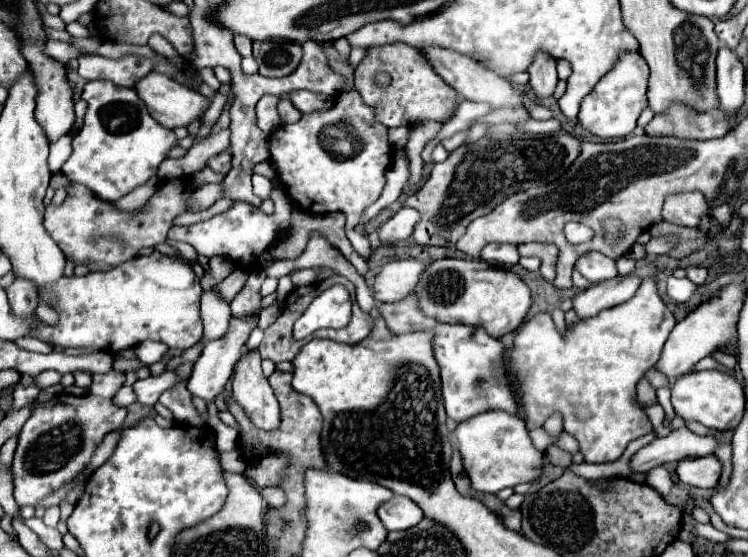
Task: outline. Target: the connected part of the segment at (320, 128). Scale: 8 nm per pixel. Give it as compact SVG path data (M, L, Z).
M326 42L326 56L334 72L348 76L346 90L338 94L336 102L328 110L318 110L312 114L304 114L298 122L280 126L272 138L270 138L270 158L278 166L278 176L290 190L288 194L296 200L300 208L306 208L314 214L328 214L328 212L344 212L348 216L348 228L354 228L360 224L364 210L378 200L382 194L382 188L386 184L386 168L390 166L390 154L392 148L388 144L388 128L378 124L374 118L374 110L366 106L360 98L360 94L354 90L352 80L352 68L348 66L348 60L342 60L334 44Z

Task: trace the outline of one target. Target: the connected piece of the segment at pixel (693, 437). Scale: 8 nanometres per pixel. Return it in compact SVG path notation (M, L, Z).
M686 426L672 430L664 438L654 438L648 446L638 450L630 466L634 472L648 472L650 468L662 466L666 462L680 462L684 458L714 454L720 444L730 444L732 432L718 432L714 436L698 436Z

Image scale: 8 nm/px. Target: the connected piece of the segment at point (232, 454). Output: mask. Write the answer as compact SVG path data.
M237 450L221 452L220 463L224 471L234 473L243 473L246 467L246 462Z

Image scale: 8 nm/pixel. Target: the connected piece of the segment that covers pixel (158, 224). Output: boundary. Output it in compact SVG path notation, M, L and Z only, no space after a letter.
M204 168L190 180L166 180L140 212L118 212L110 202L98 200L86 186L74 184L62 206L50 204L46 208L44 228L66 258L74 260L76 264L86 264L90 270L110 270L136 258L140 248L152 248L164 242L168 230L172 228L172 220L180 212L188 210L186 200L192 196L192 192L208 182L220 180L224 180L224 174L214 174L210 168Z

